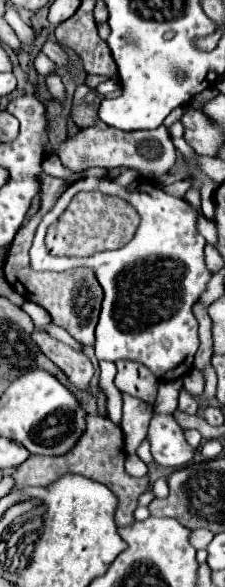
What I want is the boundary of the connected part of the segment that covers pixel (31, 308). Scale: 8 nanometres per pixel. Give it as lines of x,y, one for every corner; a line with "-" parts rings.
25,301
25,303
23,303
23,309
25,309
27,315
31,317
31,321
33,321
33,325
35,325
35,331
45,331
47,325
51,323
51,317
49,317
37,303

